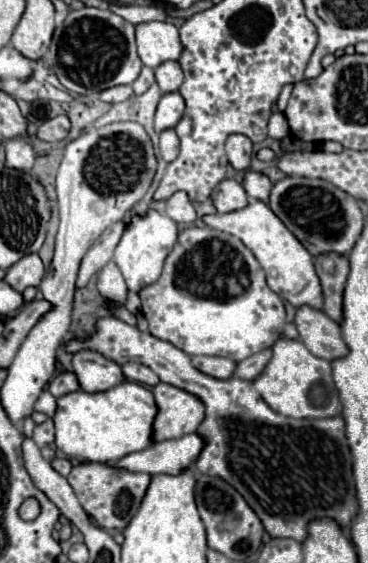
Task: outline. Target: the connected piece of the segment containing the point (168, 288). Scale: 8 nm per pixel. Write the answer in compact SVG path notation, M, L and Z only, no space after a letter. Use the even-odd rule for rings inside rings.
M190 226L178 234L172 252L166 256L160 278L154 284L144 286L138 296L142 300L142 314L148 320L150 334L174 344L190 356L206 354L240 362L270 348L282 336L286 320L284 302L268 288L264 270L254 254L232 234L198 226Z

